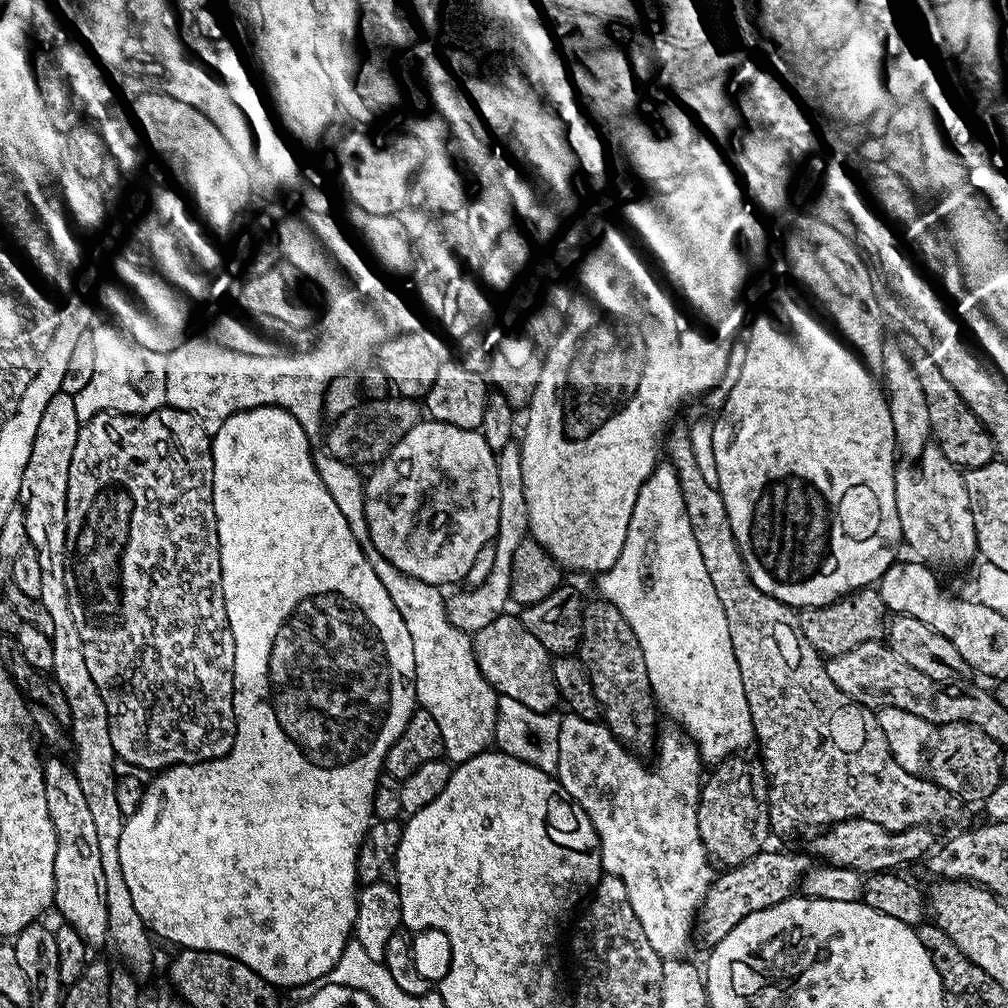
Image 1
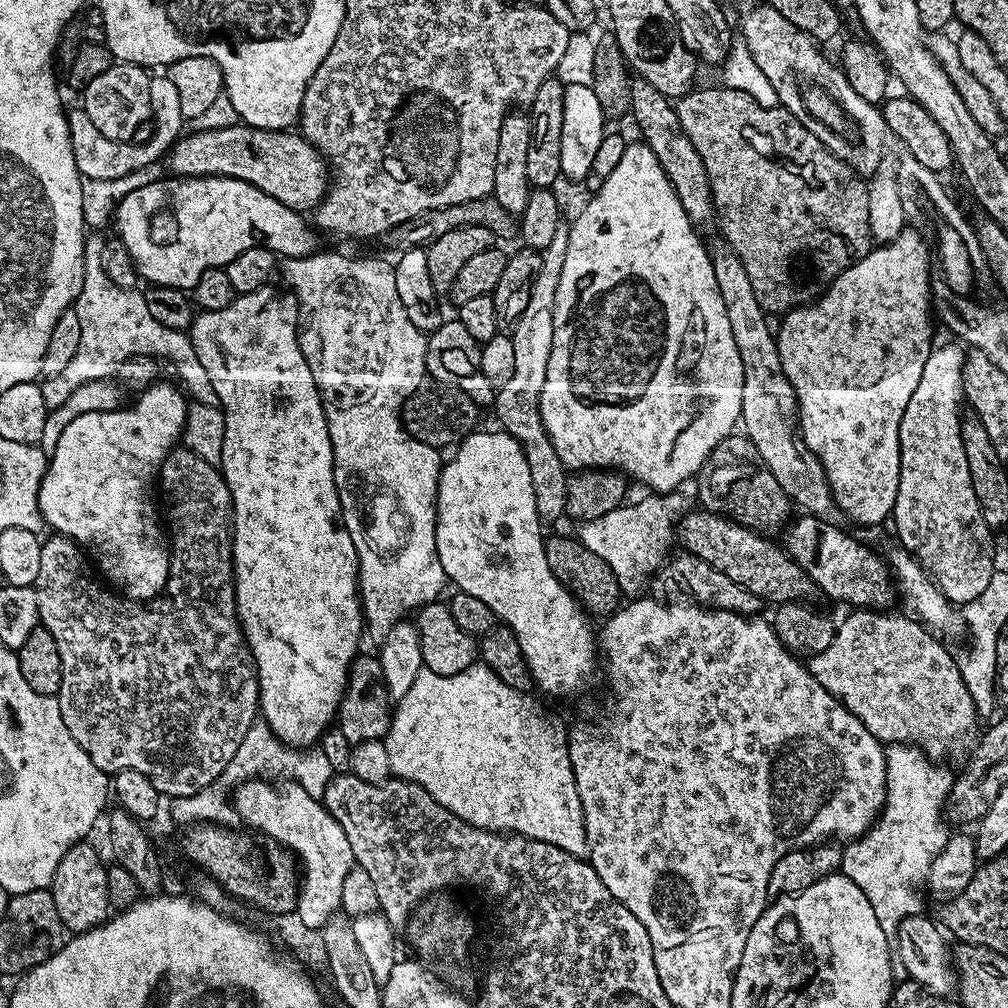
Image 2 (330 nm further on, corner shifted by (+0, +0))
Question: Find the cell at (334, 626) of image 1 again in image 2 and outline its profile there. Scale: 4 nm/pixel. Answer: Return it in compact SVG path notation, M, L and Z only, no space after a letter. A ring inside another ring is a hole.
M265 286L237 295L230 306L213 312L200 312L192 321L190 337L194 351L202 362L203 369L210 376L214 394L217 395L218 407L224 413L226 438L222 438L222 462L218 465L224 473L224 481L232 495L230 513L230 535L232 537L232 573L236 576L236 615L240 618L240 627L248 640L248 649L252 651L252 660L256 663L256 681L260 687L259 715L268 723L272 733L286 746L297 750L307 749L307 744L315 745L337 719L340 703L348 688L348 669L356 659L360 648L360 631L366 628L366 616L360 613L362 601L358 591L360 563L354 550L354 542L348 533L349 525L342 519L340 495L334 482L334 462L332 461L332 443L328 433L328 423L324 417L324 407L320 401L320 390L306 366L306 358L300 349L300 307L291 291L283 287Z

